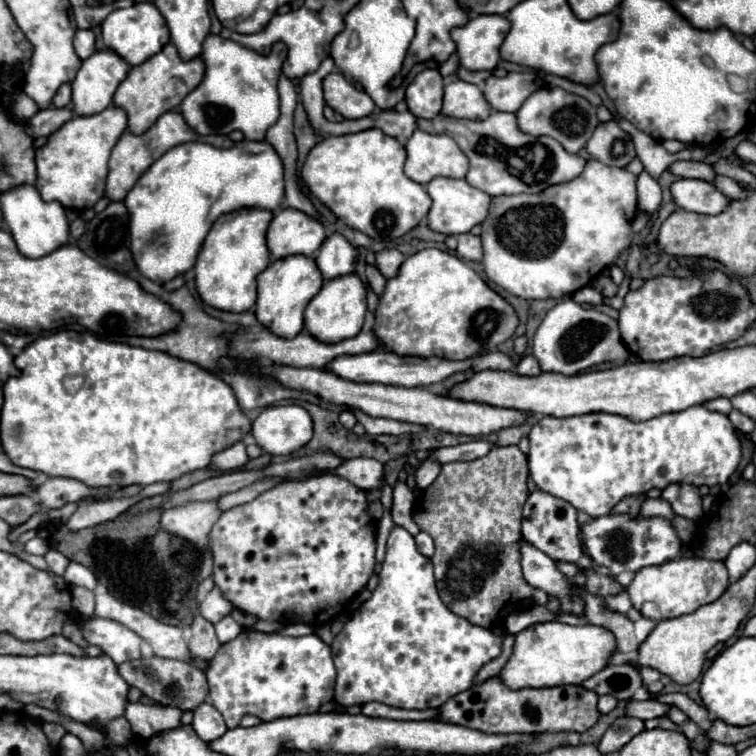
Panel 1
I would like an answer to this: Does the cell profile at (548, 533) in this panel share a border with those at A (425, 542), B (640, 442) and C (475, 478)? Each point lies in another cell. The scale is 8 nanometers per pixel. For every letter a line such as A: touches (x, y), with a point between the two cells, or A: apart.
A: apart
B: touches (559, 497)
C: touches (521, 515)

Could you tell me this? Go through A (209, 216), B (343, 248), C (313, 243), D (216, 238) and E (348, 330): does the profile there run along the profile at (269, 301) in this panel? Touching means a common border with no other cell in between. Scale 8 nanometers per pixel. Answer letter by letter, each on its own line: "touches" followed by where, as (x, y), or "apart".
A: apart
B: touches (318, 269)
C: touches (292, 255)
D: touches (256, 284)
E: touches (309, 302)

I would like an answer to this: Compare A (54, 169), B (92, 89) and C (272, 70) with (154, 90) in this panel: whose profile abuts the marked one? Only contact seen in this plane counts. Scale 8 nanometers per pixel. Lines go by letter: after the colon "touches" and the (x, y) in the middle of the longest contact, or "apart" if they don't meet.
A: touches (125, 113)
B: touches (118, 85)
C: touches (198, 85)

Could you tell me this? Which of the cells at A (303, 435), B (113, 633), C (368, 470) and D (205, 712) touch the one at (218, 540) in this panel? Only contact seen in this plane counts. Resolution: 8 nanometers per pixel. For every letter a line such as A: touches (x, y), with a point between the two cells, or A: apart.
A: apart
B: apart
C: touches (349, 481)
D: apart

